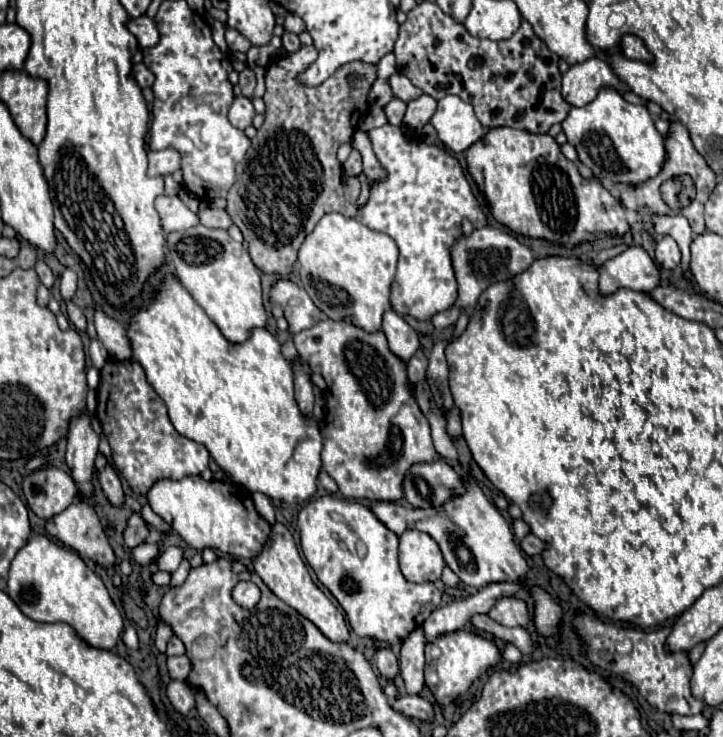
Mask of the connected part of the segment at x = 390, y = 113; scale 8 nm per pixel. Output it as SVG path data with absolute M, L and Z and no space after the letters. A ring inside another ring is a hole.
M393 97L393 99L385 105L385 115L387 115L387 119L389 119L391 125L401 125L405 111L407 111L407 103L401 101L401 99L397 99L397 97Z

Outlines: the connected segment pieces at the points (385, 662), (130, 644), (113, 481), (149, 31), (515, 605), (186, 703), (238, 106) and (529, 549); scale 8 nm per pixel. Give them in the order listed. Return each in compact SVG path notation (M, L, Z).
M379 649L373 659L375 659L375 665L377 665L379 673L389 683L399 675L399 661L397 661L397 657L395 657L395 653L391 649Z
M133 625L126 627L121 636L121 640L128 648L139 648L139 640L136 627Z
M105 467L105 471L99 473L99 483L101 483L101 489L103 489L107 501L109 501L113 507L123 507L123 503L125 503L125 493L123 493L121 481L119 481L117 473L113 471L113 467Z
M147 15L139 19L131 19L127 23L127 29L137 37L141 47L155 47L159 43L159 31L155 27L155 21L149 19Z
M505 597L501 601L497 601L491 611L489 617L495 623L501 623L505 627L527 627L529 623L529 611L525 601L515 599L515 597Z
M171 679L169 685L167 685L167 697L169 697L171 705L173 705L179 713L183 713L183 715L187 715L189 711L195 709L195 695L193 695L193 691L187 687L185 681L175 681L175 679Z
M243 95L235 97L235 101L233 101L231 109L229 109L229 121L237 129L247 129L251 125L251 121L253 121L253 115L255 115L253 103L247 97L243 97Z
M533 533L525 535L519 545L521 545L521 549L523 549L527 555L539 555L539 553L545 549L545 543L543 543L543 541L539 543L539 539L537 539Z

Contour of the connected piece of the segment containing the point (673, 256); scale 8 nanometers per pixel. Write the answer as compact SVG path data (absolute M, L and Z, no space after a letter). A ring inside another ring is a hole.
M661 237L655 245L655 259L661 269L677 269L681 261L679 245L671 237Z

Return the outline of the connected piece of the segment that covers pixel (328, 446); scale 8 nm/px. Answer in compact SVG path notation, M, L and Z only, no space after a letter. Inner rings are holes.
M319 321L317 325L293 335L293 341L295 341L295 347L301 355L301 359L305 359L313 373L321 373L325 383L327 383L327 415L325 415L325 427L323 427L323 453L321 453L321 459L323 459L323 469L335 479L335 483L339 485L339 491L343 497L347 499L371 499L371 501L381 501L381 499L391 499L391 501L399 501L403 499L403 477L407 473L407 469L411 469L411 465L417 465L417 463L431 463L437 455L435 447L433 447L433 441L431 441L431 427L429 427L429 421L427 417L421 413L415 397L413 397L413 387L409 385L407 381L407 367L405 363L395 357L389 347L387 347L387 339L385 339L385 333L383 331L377 331L377 333L365 333L363 329L351 325L351 323L345 323L345 321Z

